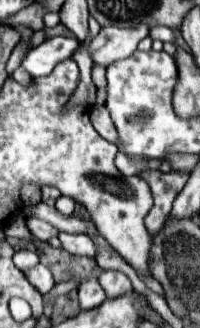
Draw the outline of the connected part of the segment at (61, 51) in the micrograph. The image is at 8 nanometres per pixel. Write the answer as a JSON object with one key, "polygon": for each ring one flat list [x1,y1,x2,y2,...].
{"polygon":[[66,36,48,38,40,46,32,48,24,56,20,66,30,74,30,78,48,76,58,62,62,62,64,58,70,58,76,52,76,46,80,46,76,38,66,38]]}

